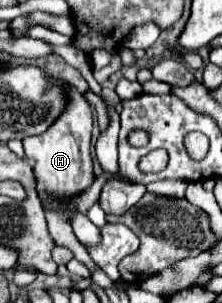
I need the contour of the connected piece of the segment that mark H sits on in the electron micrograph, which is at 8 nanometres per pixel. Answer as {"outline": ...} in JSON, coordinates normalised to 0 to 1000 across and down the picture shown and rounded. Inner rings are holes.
{"outline":[[[315,274],[288,281],[297,353],[279,380],[234,406],[234,426],[207,426],[189,446],[108,452],[108,505],[117,518],[153,518],[153,578],[162,624],[180,657],[234,690],[306,683],[315,703],[342,696],[333,677],[297,677],[297,663],[369,630],[387,630],[414,597],[414,518],[405,518],[405,452],[414,452],[414,366],[387,320]]]}

